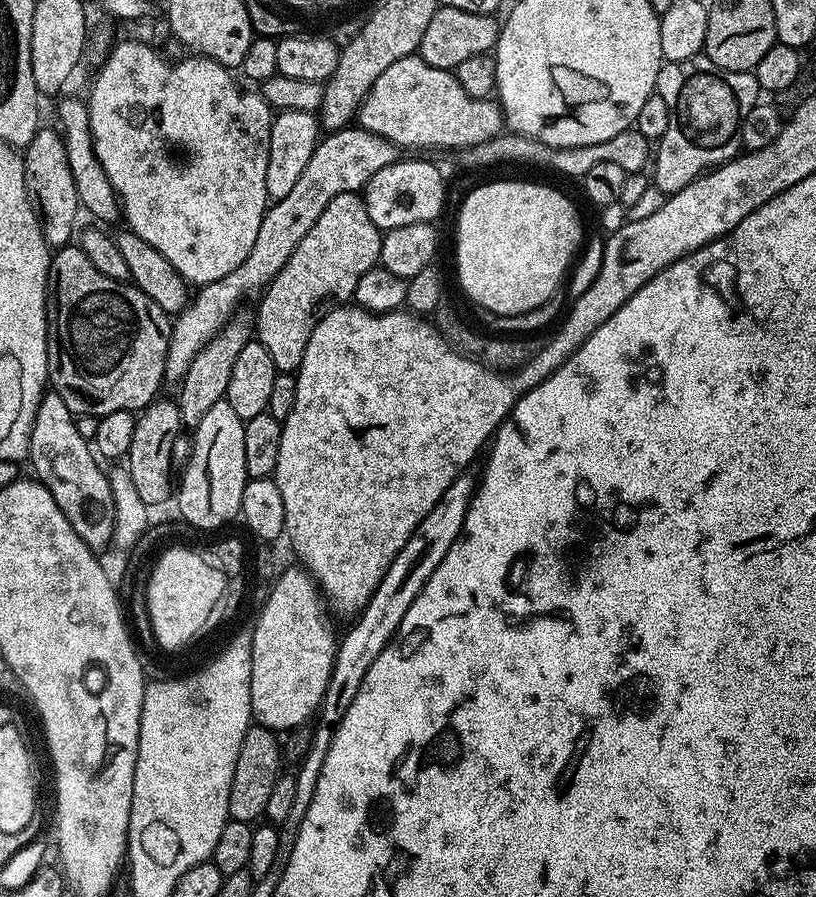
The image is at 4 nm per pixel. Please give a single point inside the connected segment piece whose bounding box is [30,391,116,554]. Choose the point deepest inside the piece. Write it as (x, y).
(63, 463)

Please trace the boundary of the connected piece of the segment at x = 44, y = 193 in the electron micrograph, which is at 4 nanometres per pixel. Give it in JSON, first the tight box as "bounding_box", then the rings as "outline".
{"bounding_box":[23,126,78,249],"outline":[[[47,126],[36,129],[31,142],[23,149],[24,181],[28,187],[28,198],[32,201],[40,218],[40,229],[53,249],[63,248],[73,239],[72,223],[76,220],[78,201],[75,180],[71,176],[70,162],[67,160],[67,146],[59,131]]]}

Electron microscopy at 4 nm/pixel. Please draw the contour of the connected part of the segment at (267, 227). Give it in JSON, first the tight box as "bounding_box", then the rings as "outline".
{"bounding_box":[165,126,388,382],"outline":[[[349,126],[333,131],[326,140],[321,139],[312,152],[310,162],[306,162],[306,170],[302,170],[302,178],[298,178],[294,190],[286,194],[286,198],[275,201],[265,211],[262,226],[258,226],[258,238],[254,238],[254,246],[250,254],[226,278],[213,284],[203,285],[199,289],[200,297],[175,319],[172,326],[172,337],[168,343],[165,381],[180,382],[187,374],[191,360],[208,341],[210,336],[224,326],[226,319],[233,315],[232,306],[251,288],[263,289],[271,284],[272,279],[280,273],[282,266],[290,258],[290,254],[302,242],[302,238],[310,230],[310,226],[320,217],[322,210],[338,194],[360,192],[372,173],[372,156],[384,156],[388,148],[380,148],[380,137],[376,139],[376,152],[368,152],[364,156],[364,144],[372,144],[372,132],[365,132],[359,126]]]}

